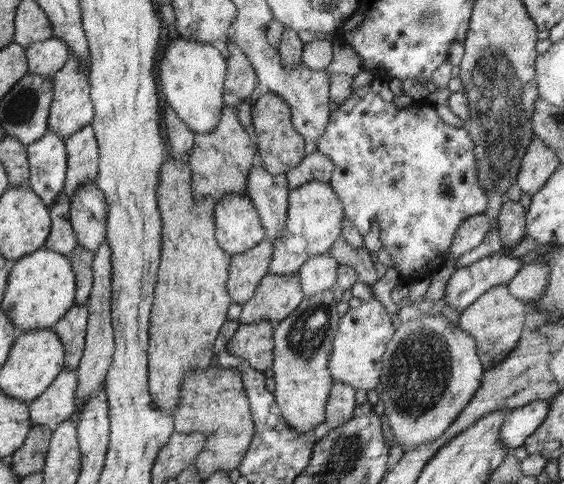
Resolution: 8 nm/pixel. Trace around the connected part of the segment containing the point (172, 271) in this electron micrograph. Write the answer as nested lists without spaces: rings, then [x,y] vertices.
[[[170,156],[165,162],[161,165],[160,175],[159,175],[159,185],[157,185],[157,204],[159,204],[159,213],[161,213],[161,221],[163,221],[163,230],[161,231],[162,239],[161,243],[161,262],[158,266],[157,271],[157,282],[154,288],[154,299],[153,306],[151,309],[150,322],[149,326],[149,346],[147,349],[148,352],[148,387],[149,392],[151,393],[153,402],[156,404],[157,408],[160,408],[163,412],[166,412],[168,415],[173,416],[177,408],[178,400],[180,399],[180,388],[183,377],[185,374],[183,372],[189,372],[193,369],[206,369],[211,365],[211,358],[214,355],[214,342],[216,341],[217,335],[221,332],[223,324],[227,322],[227,308],[231,304],[231,297],[226,289],[226,282],[228,279],[228,270],[231,264],[232,256],[229,255],[219,244],[217,243],[216,234],[215,234],[215,203],[216,200],[213,198],[201,198],[197,200],[197,197],[193,195],[191,191],[191,171],[190,166],[187,163],[184,163],[179,159],[178,156]]]

